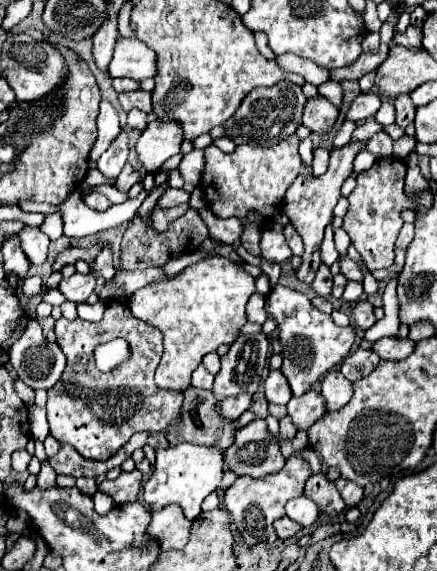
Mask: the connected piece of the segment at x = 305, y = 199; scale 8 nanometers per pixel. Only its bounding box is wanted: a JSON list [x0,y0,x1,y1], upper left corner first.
[282,143,364,283]

